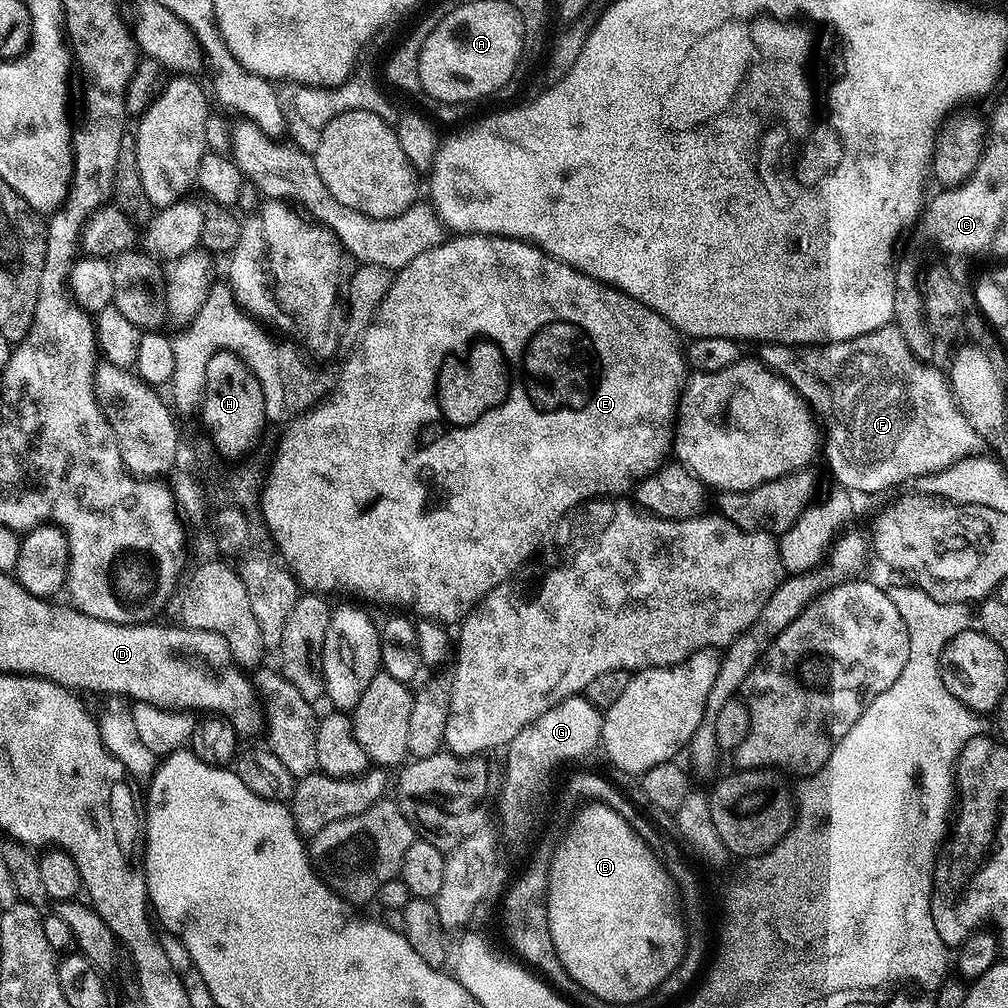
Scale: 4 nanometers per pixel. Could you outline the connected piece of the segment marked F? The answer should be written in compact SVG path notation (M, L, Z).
M895 326L833 344L765 344L759 350L760 363L784 379L822 421L822 432L826 437L822 456L828 459L828 468L840 483L837 485L849 493L884 492L903 480L916 482L981 451L982 437L956 403L947 375L941 369L939 372L923 364L920 361L923 359L906 346L906 340Z

